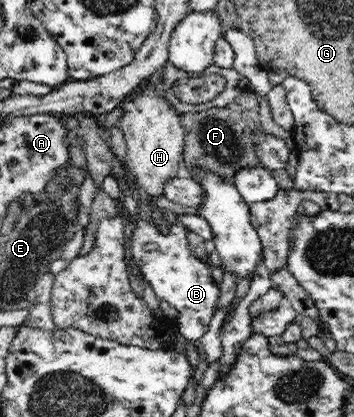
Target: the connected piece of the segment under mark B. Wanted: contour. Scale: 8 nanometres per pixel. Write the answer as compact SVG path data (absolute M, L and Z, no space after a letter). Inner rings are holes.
M144 220L137 221L130 246L131 257L140 271L139 278L151 286L158 300L167 301L177 309L180 333L197 343L207 333L222 289L214 281L207 262L202 262L189 250L186 229L180 223L171 225L165 235L157 225Z

